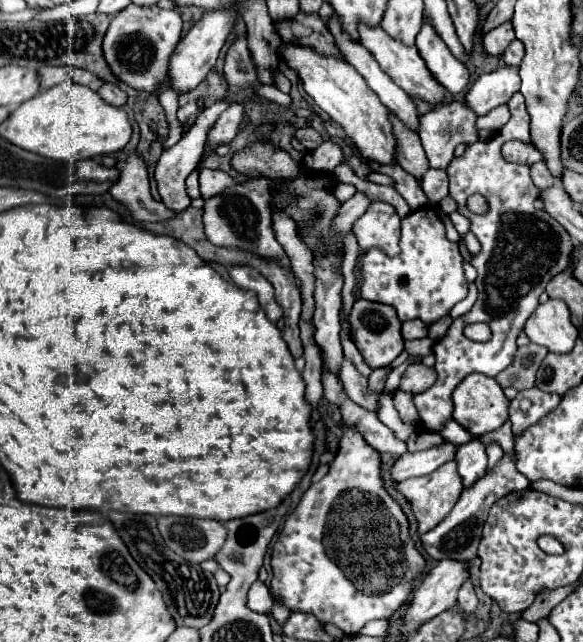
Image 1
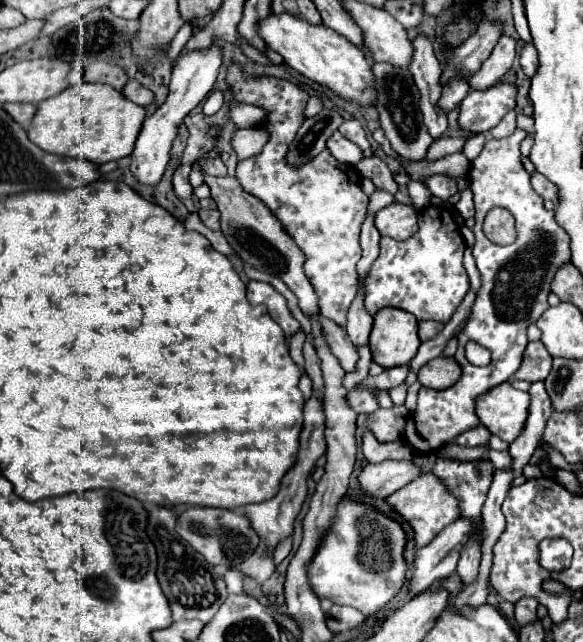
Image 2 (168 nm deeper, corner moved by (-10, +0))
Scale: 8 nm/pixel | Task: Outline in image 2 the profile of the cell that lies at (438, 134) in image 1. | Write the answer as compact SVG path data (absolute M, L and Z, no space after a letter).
M465 189L463 193L461 193L461 199L459 199L459 203L455 205L457 207L457 211L461 213L461 217L463 219L469 219L469 217L473 217L473 195L471 195L471 191L469 189Z

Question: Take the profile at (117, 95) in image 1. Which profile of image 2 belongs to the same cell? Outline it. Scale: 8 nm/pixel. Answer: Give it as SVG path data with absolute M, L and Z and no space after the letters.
M129 79L129 83L123 87L123 95L125 95L129 101L133 101L133 103L137 103L137 105L141 105L141 107L151 105L153 99L155 99L149 89L145 89L141 83L137 83L137 81L133 81L133 79Z

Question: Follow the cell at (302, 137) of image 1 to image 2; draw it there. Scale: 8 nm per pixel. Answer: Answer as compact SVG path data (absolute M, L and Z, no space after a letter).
M339 131L333 133L333 137L327 141L327 149L341 161L347 165L357 165L363 159L363 151L349 139L345 139Z

